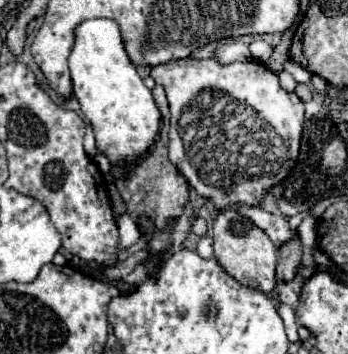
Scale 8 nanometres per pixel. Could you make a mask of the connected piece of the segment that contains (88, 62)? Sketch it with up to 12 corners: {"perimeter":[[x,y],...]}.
{"perimeter":[[118,23],[76,25],[74,97],[96,149],[134,163],[160,111]]}

